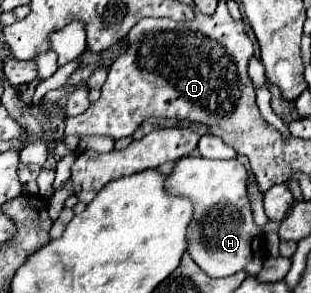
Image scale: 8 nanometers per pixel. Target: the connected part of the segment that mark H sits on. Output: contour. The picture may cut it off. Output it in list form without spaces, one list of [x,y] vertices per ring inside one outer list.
[[[189,155],[177,161],[165,183],[169,193],[189,197],[195,205],[193,219],[187,227],[187,253],[211,277],[229,277],[237,271],[257,275],[263,269],[265,249],[261,231],[253,221],[247,179],[249,173],[237,159],[203,159],[201,155]]]

